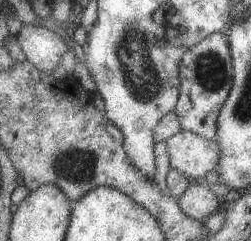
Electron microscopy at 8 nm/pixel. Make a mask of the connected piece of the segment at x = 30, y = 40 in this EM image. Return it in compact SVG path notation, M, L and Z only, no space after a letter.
M32 23L23 24L17 36L26 58L47 73L55 70L69 50L58 33Z

